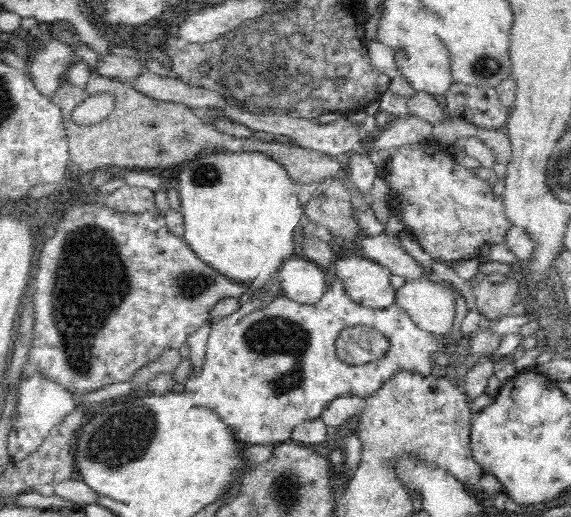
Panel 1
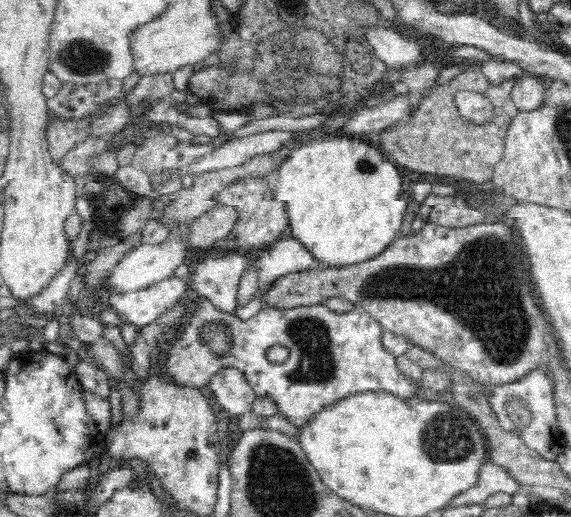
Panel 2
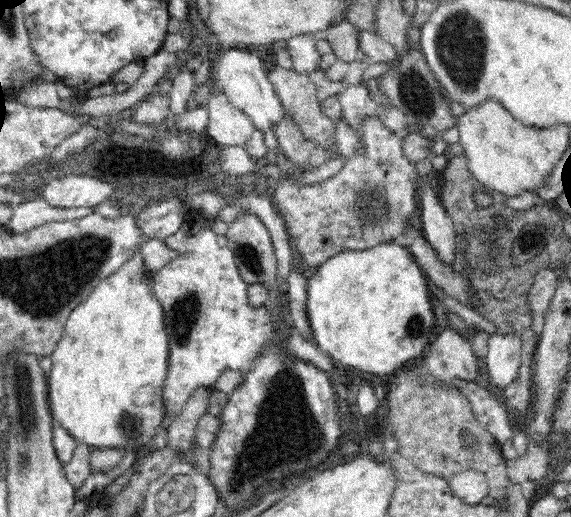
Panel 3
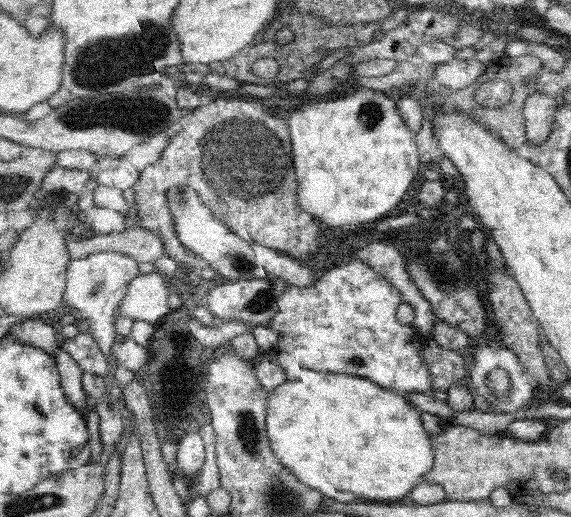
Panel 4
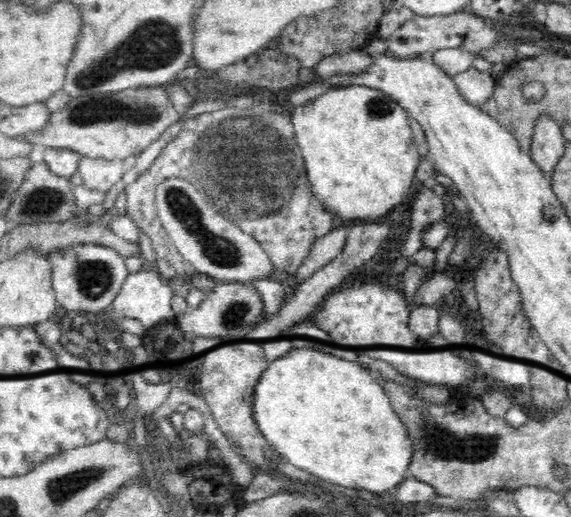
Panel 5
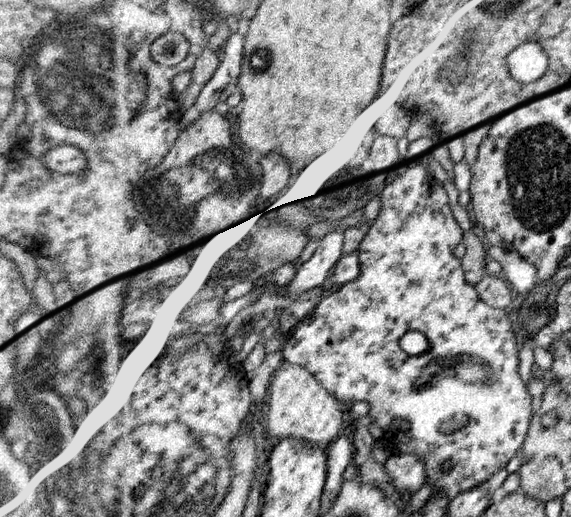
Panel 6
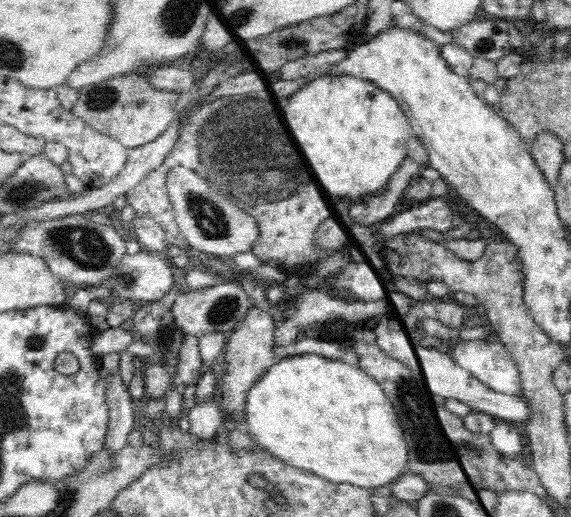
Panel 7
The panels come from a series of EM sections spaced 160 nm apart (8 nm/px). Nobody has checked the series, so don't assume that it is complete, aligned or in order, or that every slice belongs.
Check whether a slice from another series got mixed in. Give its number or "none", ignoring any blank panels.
6

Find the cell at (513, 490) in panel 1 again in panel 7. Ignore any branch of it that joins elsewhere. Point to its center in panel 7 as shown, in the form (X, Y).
(16, 420)

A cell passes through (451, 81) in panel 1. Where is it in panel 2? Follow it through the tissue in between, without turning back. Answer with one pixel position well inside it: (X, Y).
(184, 34)

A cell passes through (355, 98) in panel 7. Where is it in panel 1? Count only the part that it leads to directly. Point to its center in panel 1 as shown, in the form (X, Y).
(241, 216)

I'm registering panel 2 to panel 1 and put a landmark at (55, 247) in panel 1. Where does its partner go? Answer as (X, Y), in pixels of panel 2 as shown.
(526, 254)

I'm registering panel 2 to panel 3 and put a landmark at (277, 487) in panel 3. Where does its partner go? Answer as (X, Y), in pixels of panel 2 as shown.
(517, 296)

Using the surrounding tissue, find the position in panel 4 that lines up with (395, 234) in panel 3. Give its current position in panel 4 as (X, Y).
(273, 142)

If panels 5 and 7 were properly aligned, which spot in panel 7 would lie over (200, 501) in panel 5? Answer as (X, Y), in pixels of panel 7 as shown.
(206, 511)

